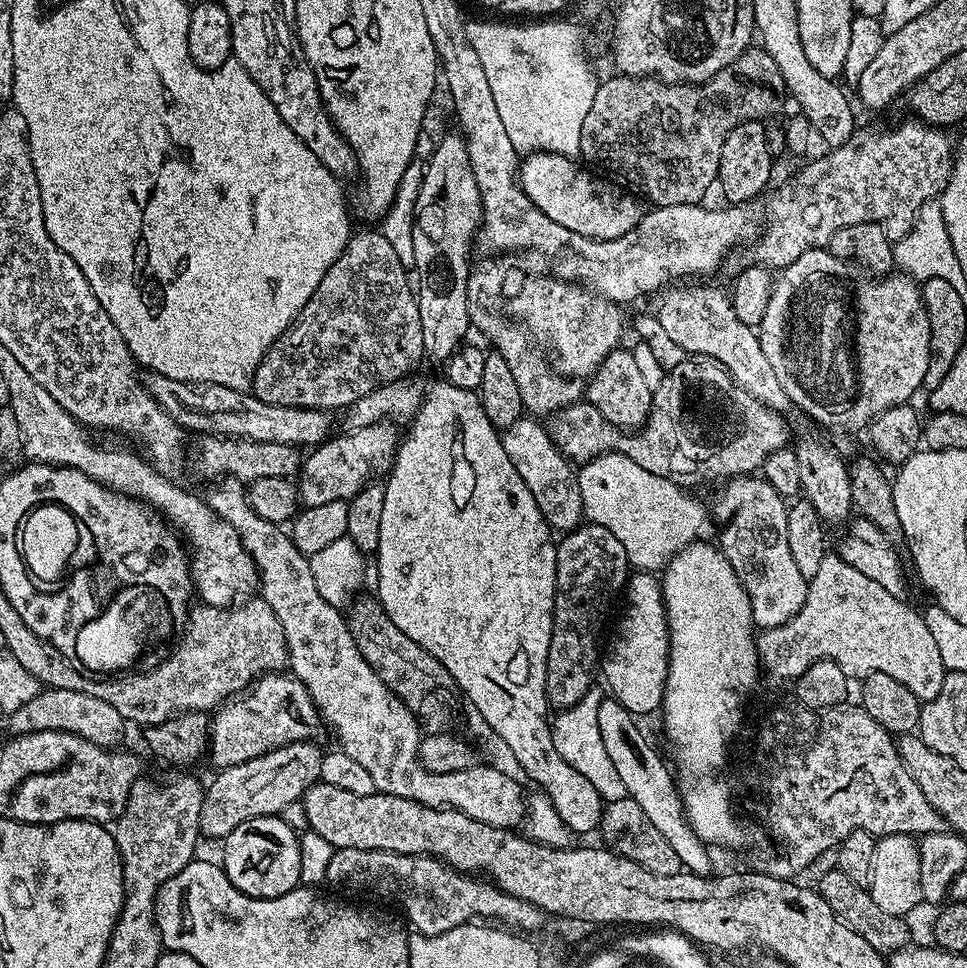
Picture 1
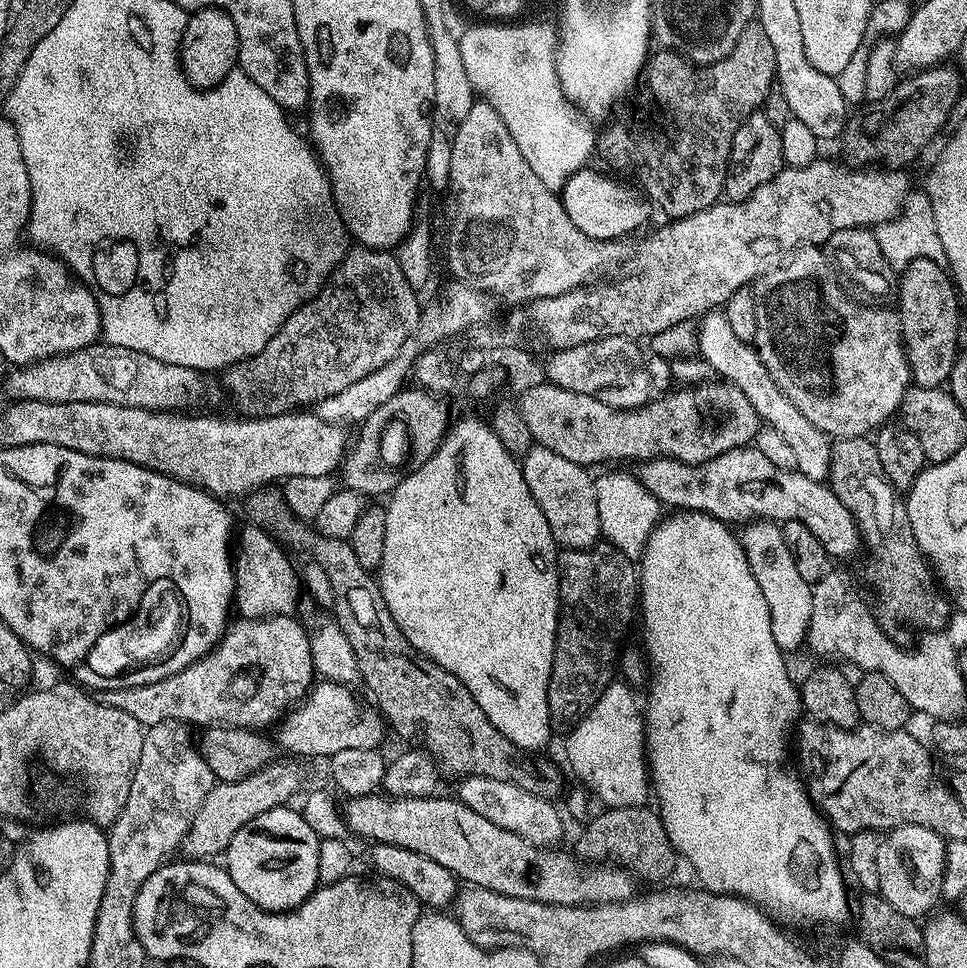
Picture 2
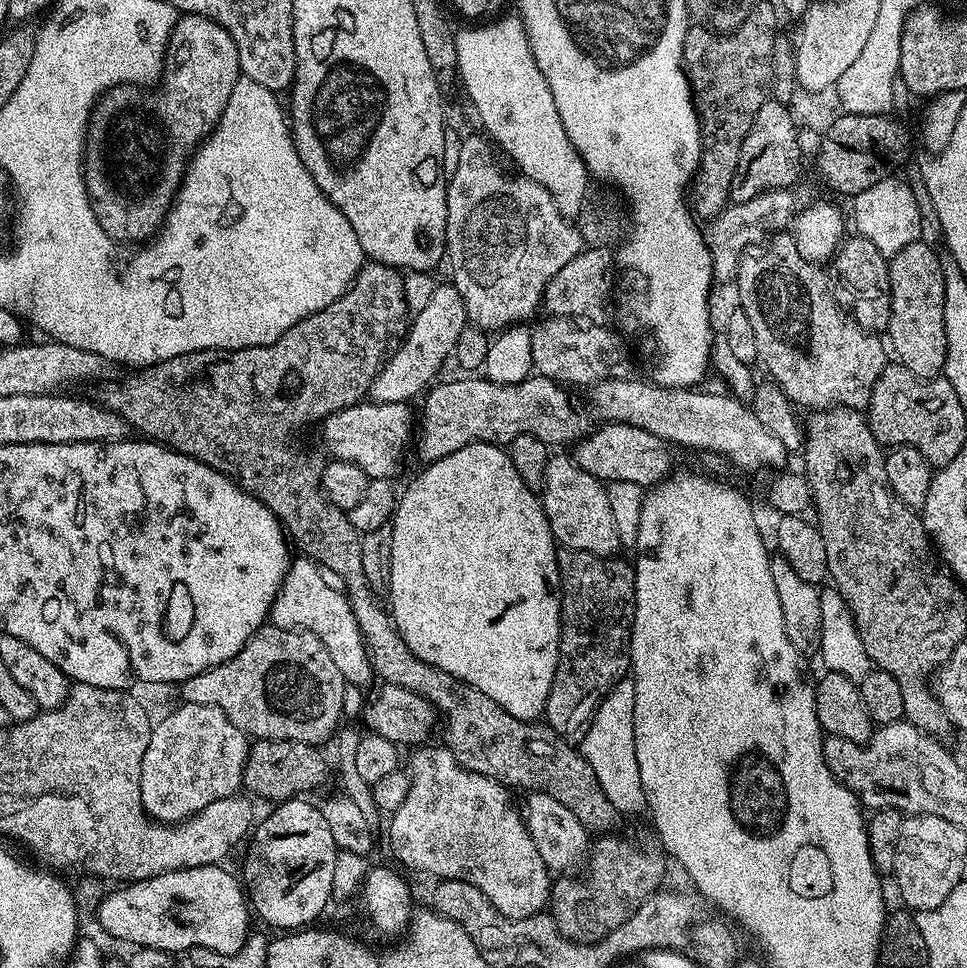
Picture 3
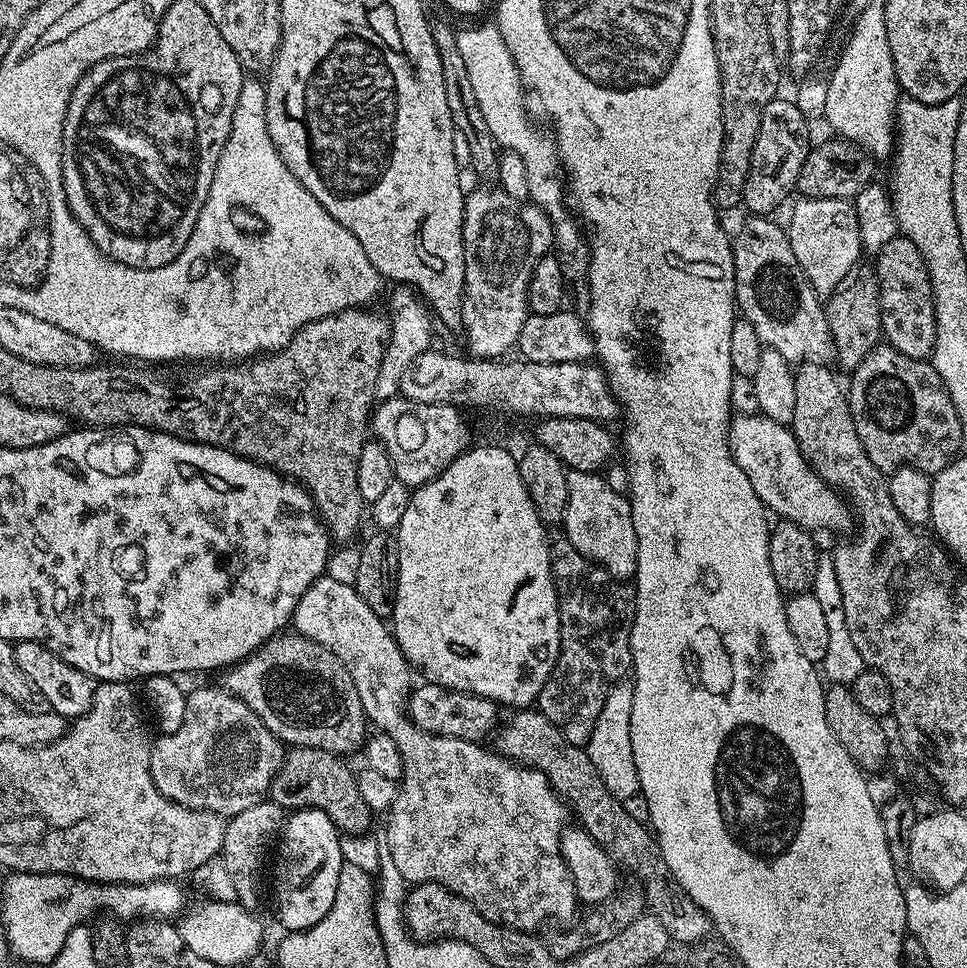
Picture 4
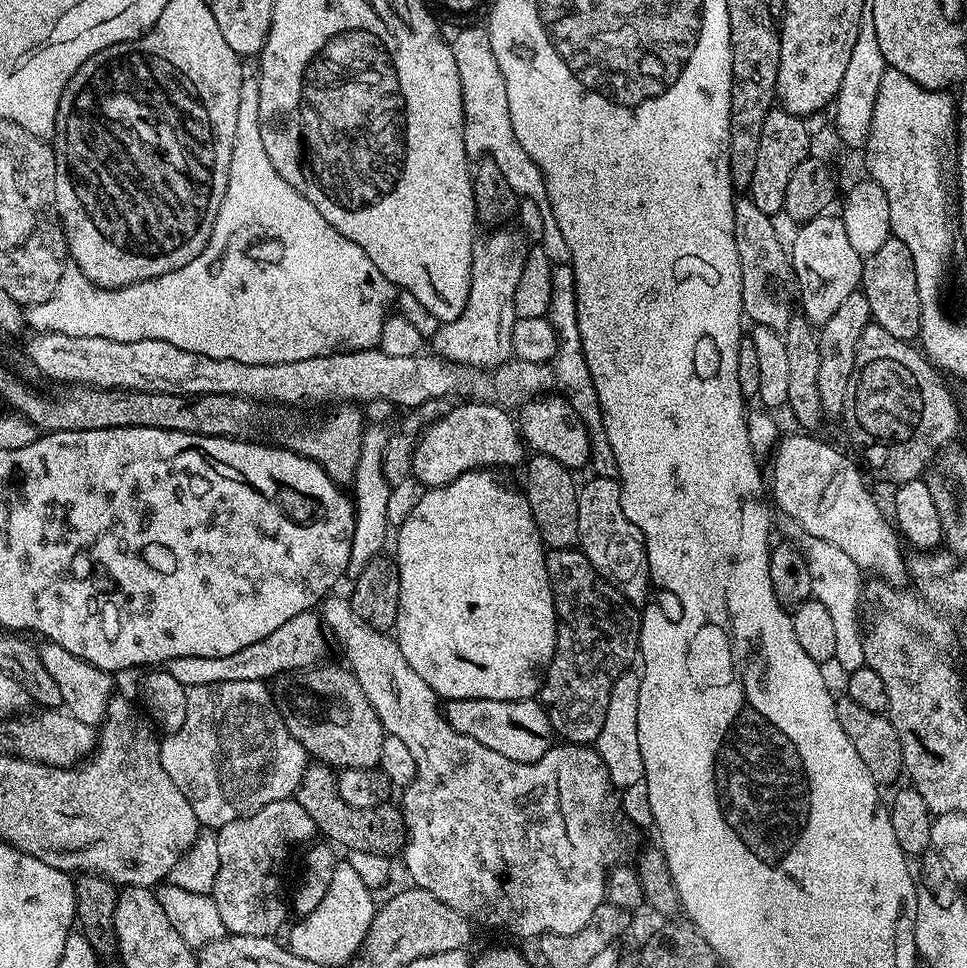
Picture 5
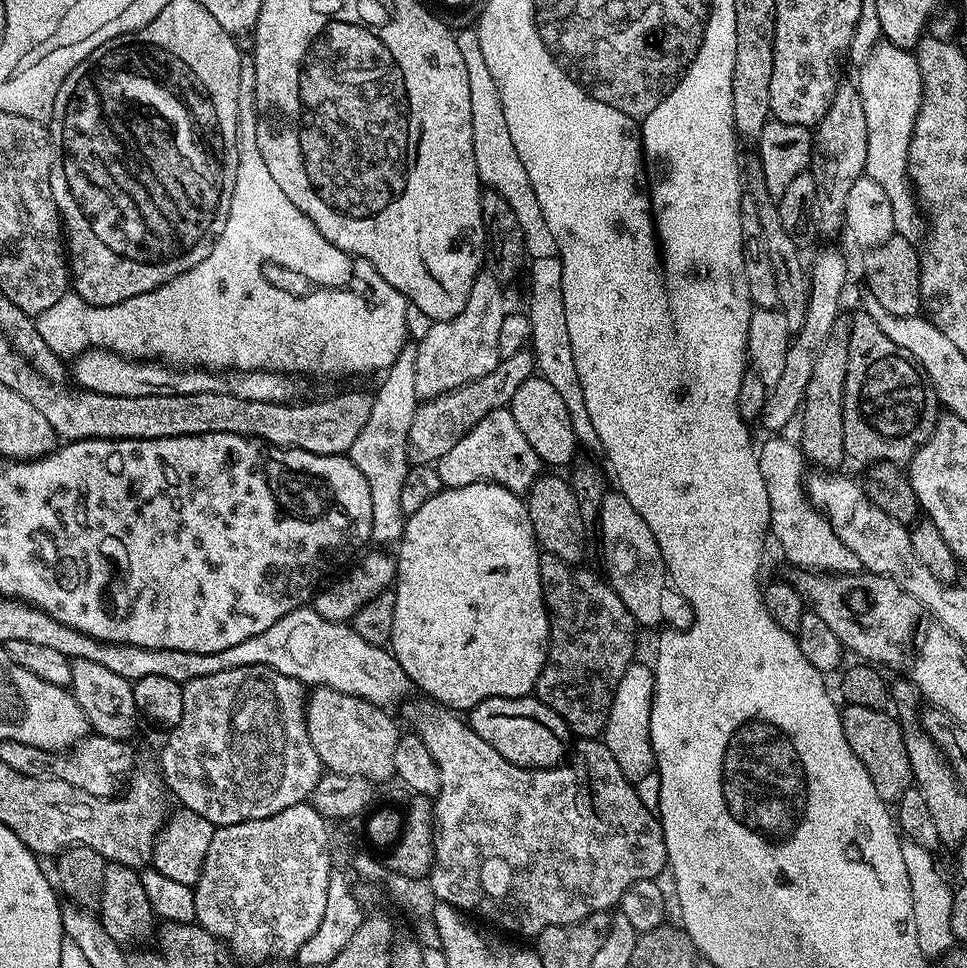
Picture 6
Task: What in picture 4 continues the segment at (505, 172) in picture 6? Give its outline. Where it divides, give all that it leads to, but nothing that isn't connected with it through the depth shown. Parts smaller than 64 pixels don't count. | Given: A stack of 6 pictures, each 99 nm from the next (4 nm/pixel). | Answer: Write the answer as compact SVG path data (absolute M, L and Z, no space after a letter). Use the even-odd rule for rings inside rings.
M492 22L480 24L477 28L461 27L456 37L462 63L474 89L474 98L478 98L478 110L482 110L482 118L486 118L486 126L490 126L490 134L494 134L497 145L505 153L513 152L520 159L524 176L528 179L527 199L541 208L546 218L550 218L555 251L564 258L576 256L580 251L583 253L586 234L566 199L566 177L560 163L560 151L556 148L555 139L547 131L544 133L542 129L535 128L528 117L528 108L524 105L526 89L520 82L520 72L499 28Z

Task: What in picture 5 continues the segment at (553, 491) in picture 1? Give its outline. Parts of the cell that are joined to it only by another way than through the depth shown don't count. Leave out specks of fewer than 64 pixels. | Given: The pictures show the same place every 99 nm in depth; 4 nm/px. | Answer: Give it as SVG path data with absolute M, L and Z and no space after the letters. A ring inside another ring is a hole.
M592 476L591 478L588 478L588 481L586 481L585 484L583 481L579 493L579 551L583 552L584 557L590 562L590 566L594 566L594 570L598 570L598 574L602 578L606 578L610 582L610 586L614 586L614 590L618 590L618 594L622 594L624 599L630 601L633 606L643 605L645 603L643 600L648 596L648 588L650 589L648 559L646 558L646 550L644 549L644 535L638 530L638 526L634 526L634 522L630 522L630 518L626 518L626 514L622 510L622 498L620 497L619 483L610 478Z

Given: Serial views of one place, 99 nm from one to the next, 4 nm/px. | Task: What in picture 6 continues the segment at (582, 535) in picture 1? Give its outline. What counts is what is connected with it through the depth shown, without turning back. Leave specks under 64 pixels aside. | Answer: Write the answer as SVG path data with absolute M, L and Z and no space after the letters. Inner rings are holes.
M541 551L538 570L542 582L544 605L548 611L548 657L544 669L536 680L534 695L562 722L566 722L569 733L576 738L596 738L603 733L606 718L610 718L610 706L618 690L618 681L626 674L629 664L633 663L636 652L636 620L626 610L622 598L609 586L603 575L595 576L585 566L573 566L554 554Z

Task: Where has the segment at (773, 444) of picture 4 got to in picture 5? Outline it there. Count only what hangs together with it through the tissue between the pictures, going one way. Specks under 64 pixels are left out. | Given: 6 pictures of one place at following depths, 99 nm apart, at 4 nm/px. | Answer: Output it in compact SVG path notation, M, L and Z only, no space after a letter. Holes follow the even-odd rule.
M816 434L800 435L804 436L786 437L785 435L771 453L770 496L774 504L776 499L775 507L777 509L780 507L800 527L798 529L801 533L838 546L865 573L873 572L874 575L884 579L881 581L885 585L903 589L910 580L905 545L893 521L886 515L885 509L884 512L880 509L879 502L872 497L871 490L864 485L864 476L856 469L857 461L855 459L852 461L832 445L819 440Z

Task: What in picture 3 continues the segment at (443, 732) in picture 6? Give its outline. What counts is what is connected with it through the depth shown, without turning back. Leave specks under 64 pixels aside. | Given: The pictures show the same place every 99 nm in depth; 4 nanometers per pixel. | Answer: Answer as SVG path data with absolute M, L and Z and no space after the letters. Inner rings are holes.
M299 559L289 563L288 572L272 603L271 623L277 628L298 628L317 636L322 646L326 646L326 654L334 658L334 666L338 666L345 681L352 686L365 686L374 680L374 673L368 647L364 645L364 635L354 618L354 610L350 610L347 596L343 591L326 586L325 577L315 560ZM420 746L415 749L416 752L412 757L407 757L406 771L410 778L410 794L406 794L406 802L402 802L402 806L398 806L398 810L391 813L388 824L388 844L392 847L392 852L405 864L408 868L417 868L420 872L429 872L430 875L436 876L440 880L465 880L470 882L470 886L478 886L478 890L482 890L482 894L486 894L486 898L490 898L490 902L495 908L506 918L517 920L518 918L526 918L527 916L538 916L545 911L546 905L550 900L550 893L553 881L548 880L550 877L549 869L545 868L542 862L542 854L538 854L538 850L534 846L534 838L530 838L528 827L524 824L524 818L519 807L512 805L512 800L508 797L509 789L501 784L499 780L491 780L488 776L482 774L474 774L470 770L466 770L454 758L454 754L449 748L437 746L437 748L428 748L432 746Z

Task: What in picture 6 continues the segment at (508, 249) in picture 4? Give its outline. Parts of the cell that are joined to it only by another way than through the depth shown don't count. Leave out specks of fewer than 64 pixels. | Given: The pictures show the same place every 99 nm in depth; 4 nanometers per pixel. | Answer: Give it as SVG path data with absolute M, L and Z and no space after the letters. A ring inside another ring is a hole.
M481 270L470 286L470 298L466 306L454 318L437 320L427 331L426 338L417 343L417 366L415 367L415 385L421 401L428 401L454 391L456 388L474 382L490 374L502 357L498 350L498 333L502 331L504 292L501 281L491 271Z

